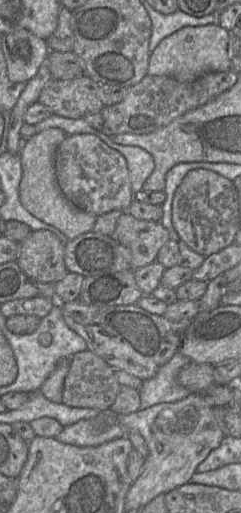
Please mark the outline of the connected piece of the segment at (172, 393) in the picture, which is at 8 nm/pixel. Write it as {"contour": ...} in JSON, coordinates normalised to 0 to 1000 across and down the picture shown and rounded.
{"contour":[[[730,686],[710,700],[660,717],[639,733],[593,741],[581,758],[581,799],[660,786],[734,784],[776,774],[793,762],[734,745],[743,723],[793,704]]]}

